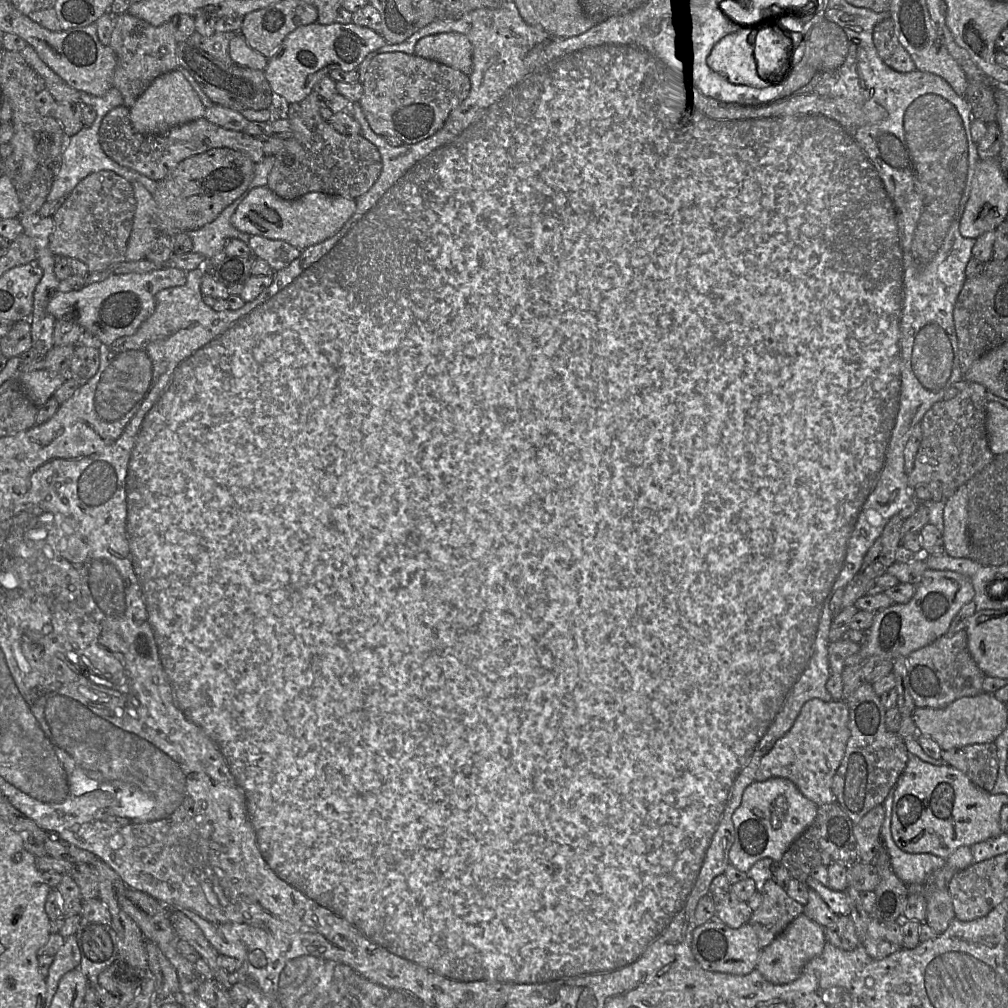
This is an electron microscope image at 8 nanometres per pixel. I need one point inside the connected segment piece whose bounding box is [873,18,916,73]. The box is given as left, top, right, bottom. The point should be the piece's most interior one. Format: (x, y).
(889, 48)

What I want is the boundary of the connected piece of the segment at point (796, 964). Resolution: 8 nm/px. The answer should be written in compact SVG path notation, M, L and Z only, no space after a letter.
M803 913L794 919L771 944L761 949L756 969L773 984L789 984L801 975L803 967L810 959L822 953L826 942L825 928Z

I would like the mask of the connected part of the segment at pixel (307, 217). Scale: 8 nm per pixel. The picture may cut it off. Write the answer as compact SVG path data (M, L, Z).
M260 186L250 191L230 221L241 232L282 240L302 251L335 235L354 214L356 199L309 192L296 200L287 201L279 198L267 186Z

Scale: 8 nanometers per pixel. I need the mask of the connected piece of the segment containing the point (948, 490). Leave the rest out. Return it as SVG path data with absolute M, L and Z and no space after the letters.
M968 382L956 397L943 399L926 412L921 421L922 440L913 469L907 474L911 488L938 481L946 500L992 461L995 455L988 444L987 402L986 388L979 383Z

